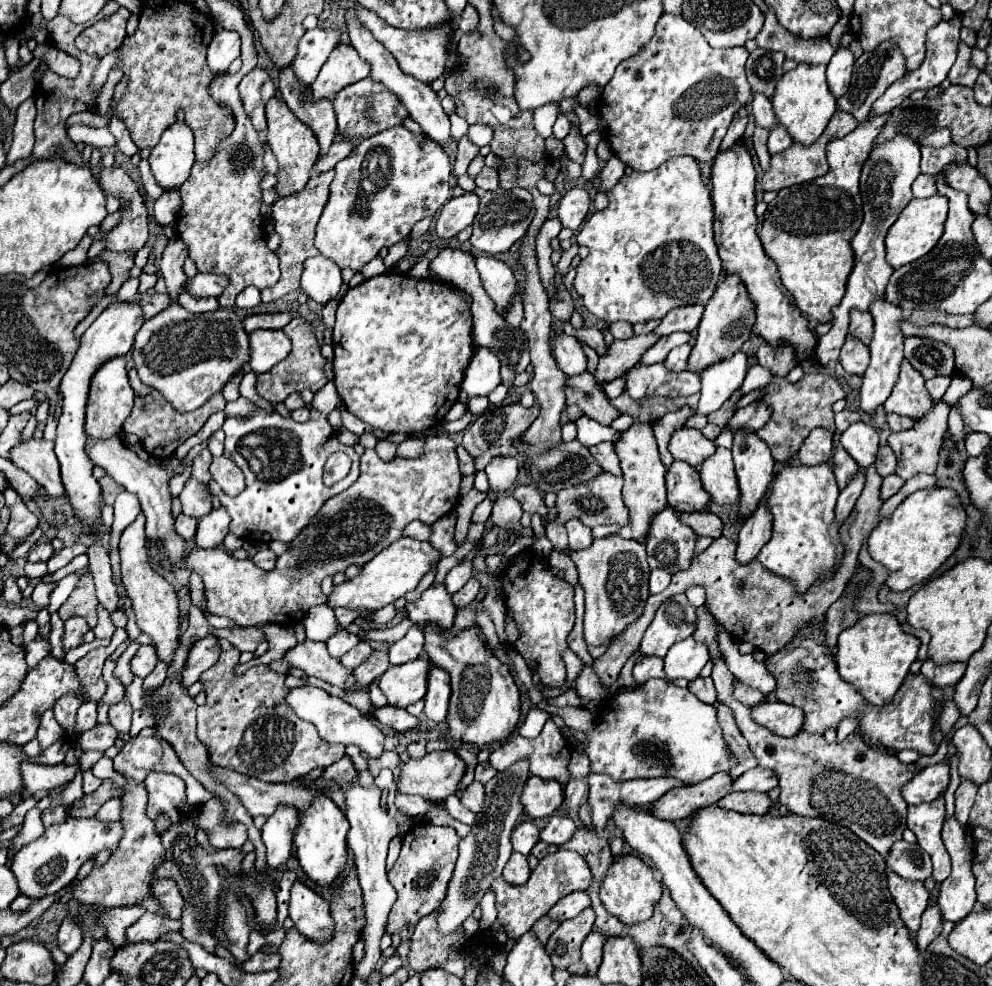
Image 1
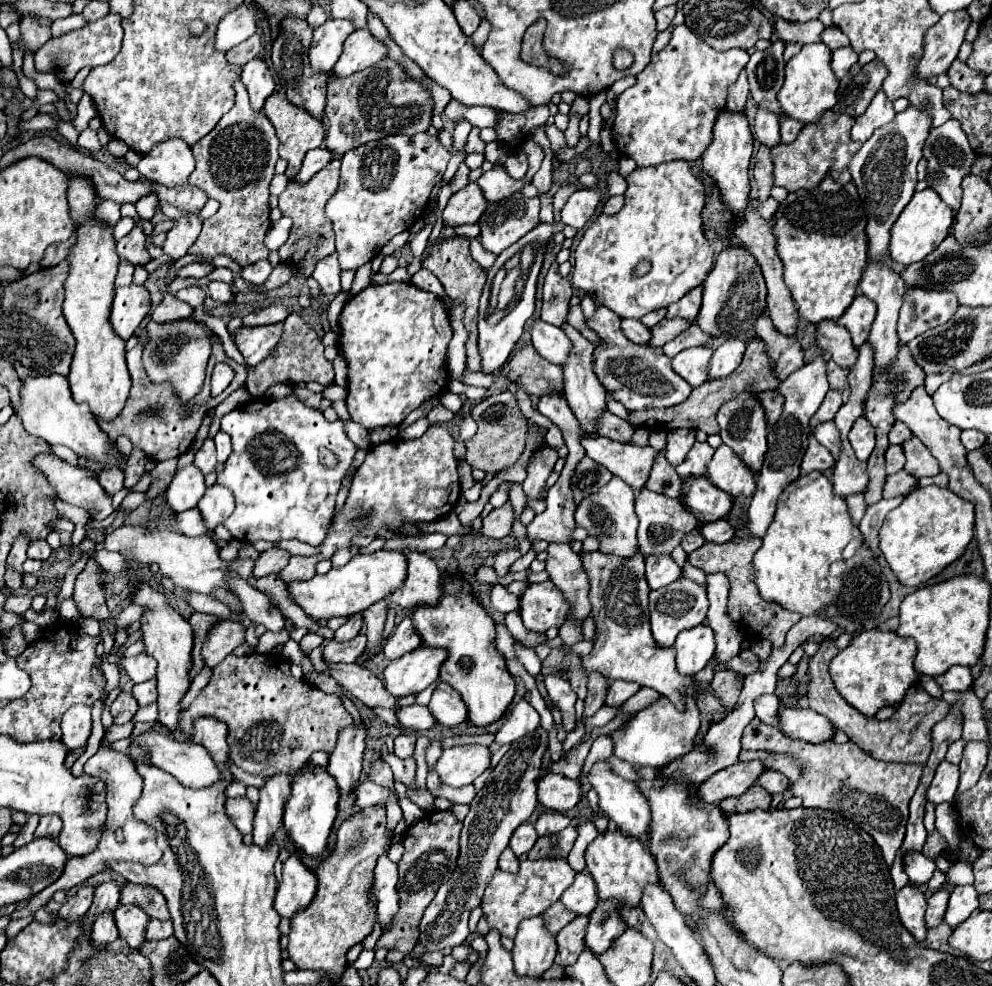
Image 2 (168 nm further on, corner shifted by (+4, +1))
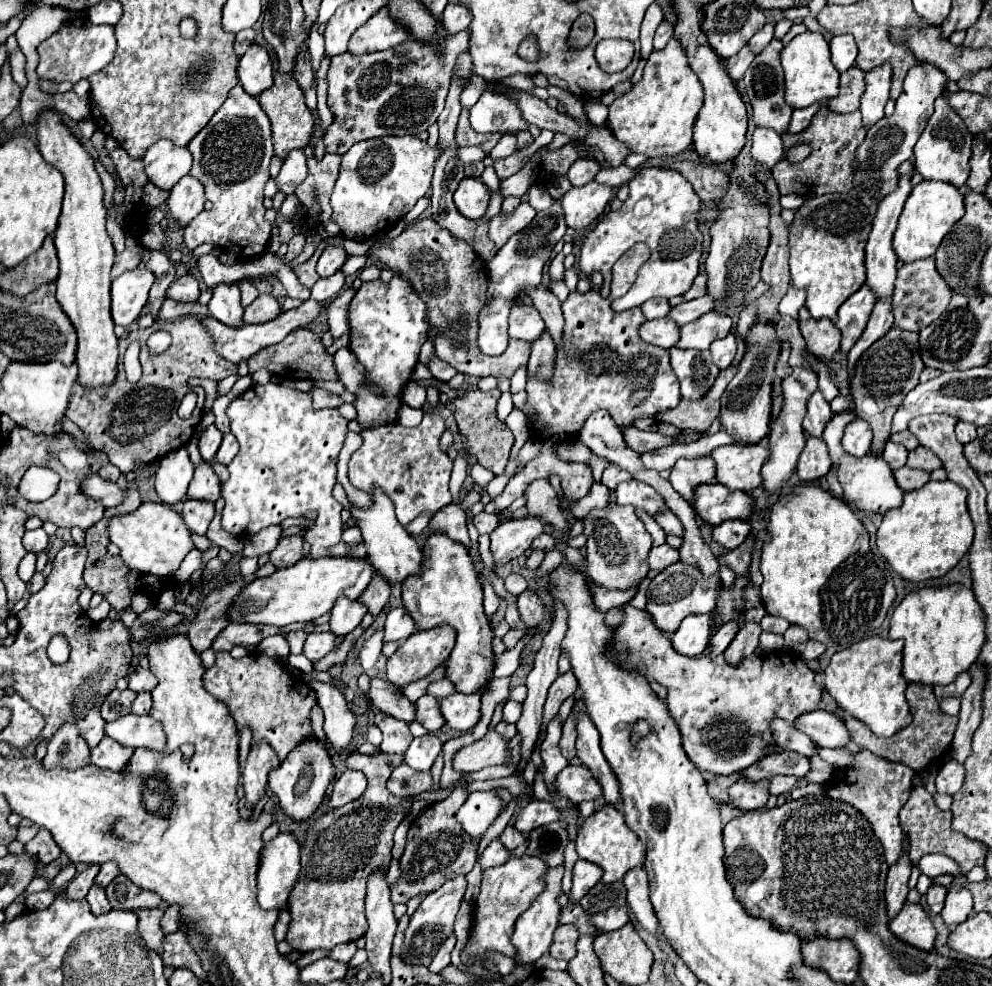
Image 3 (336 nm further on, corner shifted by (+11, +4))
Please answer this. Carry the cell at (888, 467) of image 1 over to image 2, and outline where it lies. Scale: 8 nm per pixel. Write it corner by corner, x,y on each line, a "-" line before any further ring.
889,446
885,458
887,458
887,474
895,474
895,472
903,470
905,454
903,454
901,446

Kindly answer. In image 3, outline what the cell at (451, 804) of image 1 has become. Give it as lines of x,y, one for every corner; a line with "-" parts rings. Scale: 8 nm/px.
428,733
418,737
418,743
412,741
408,751
404,753
404,761
416,771
430,771
440,749
442,749
442,741
436,735

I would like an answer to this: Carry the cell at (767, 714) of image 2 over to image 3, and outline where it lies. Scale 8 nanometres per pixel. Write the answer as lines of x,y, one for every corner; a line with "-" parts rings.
774,719
774,723
770,723
770,731
774,735
776,745
784,747
786,751
796,751
804,757
814,755
814,743
810,741
810,737
788,725
784,719

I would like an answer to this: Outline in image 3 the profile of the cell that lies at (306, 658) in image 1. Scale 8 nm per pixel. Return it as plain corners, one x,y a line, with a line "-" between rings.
370,679
368,697
374,707
378,707
384,715
402,719
402,721
414,721
414,705
404,697
402,689
394,687
392,683
384,679

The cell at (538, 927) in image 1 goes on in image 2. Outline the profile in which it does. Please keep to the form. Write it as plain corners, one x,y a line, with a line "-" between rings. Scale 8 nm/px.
557,900
553,906
549,906
549,910
545,910
543,916
545,916
545,924
547,924
547,928
549,928
551,934
557,934
563,926
567,926
571,920
577,918
575,912
567,910
567,908
561,904
561,900

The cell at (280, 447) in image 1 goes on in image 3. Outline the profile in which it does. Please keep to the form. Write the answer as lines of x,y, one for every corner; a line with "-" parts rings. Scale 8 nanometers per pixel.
278,383
252,385
228,405
226,413
230,417
230,429
240,443
240,451
228,465
230,477
222,483
222,499
226,501
222,527
238,537
250,537
264,527
280,525
288,517
300,519
308,513
316,513
312,527
306,527
304,531
304,539
312,547
312,557
328,557
328,547
336,545
342,535
342,505
332,497
332,487
336,485
336,461
348,433
348,419
344,419
336,409
314,411
308,393

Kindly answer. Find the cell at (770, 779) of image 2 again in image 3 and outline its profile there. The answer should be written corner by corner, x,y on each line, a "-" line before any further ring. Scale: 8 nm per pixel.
776,775
774,779
770,779
770,795
786,795
788,791
792,791
792,787
794,787
794,783
796,783
798,779
794,779
794,777
786,777
786,775

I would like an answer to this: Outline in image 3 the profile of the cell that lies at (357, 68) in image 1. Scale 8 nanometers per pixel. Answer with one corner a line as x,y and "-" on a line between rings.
382,7
362,27
358,27
358,31
354,31
354,37
350,37
350,43
348,43
348,53
368,55
368,53
390,49
406,39
408,39
406,29
396,25
388,17
388,9

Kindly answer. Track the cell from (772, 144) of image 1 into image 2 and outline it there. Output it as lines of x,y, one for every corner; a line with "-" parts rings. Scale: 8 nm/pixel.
785,118
785,120
781,122
781,142
783,142
783,144
793,142
793,140
797,138
797,134
801,132
803,126
805,126
805,122
799,122
799,120
795,120
795,118

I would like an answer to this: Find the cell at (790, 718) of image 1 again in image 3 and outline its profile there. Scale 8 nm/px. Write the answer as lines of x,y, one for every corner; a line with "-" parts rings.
822,709
800,715
796,719
794,727
798,731
810,735
810,739
814,739
814,745
818,745
818,747
836,749
836,747
844,747
850,741
844,721
838,715
832,715

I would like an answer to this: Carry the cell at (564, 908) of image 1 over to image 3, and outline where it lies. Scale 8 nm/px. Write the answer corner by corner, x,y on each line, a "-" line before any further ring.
578,859
572,871
572,889
568,893
568,899
580,901
600,881
600,877
602,877
602,871
598,865

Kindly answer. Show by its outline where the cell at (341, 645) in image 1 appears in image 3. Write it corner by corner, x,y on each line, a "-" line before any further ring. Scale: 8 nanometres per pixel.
340,597
330,613
332,613
332,619
330,619
332,633
344,637
360,625
362,617
366,615
366,607
358,601
350,601
346,597

